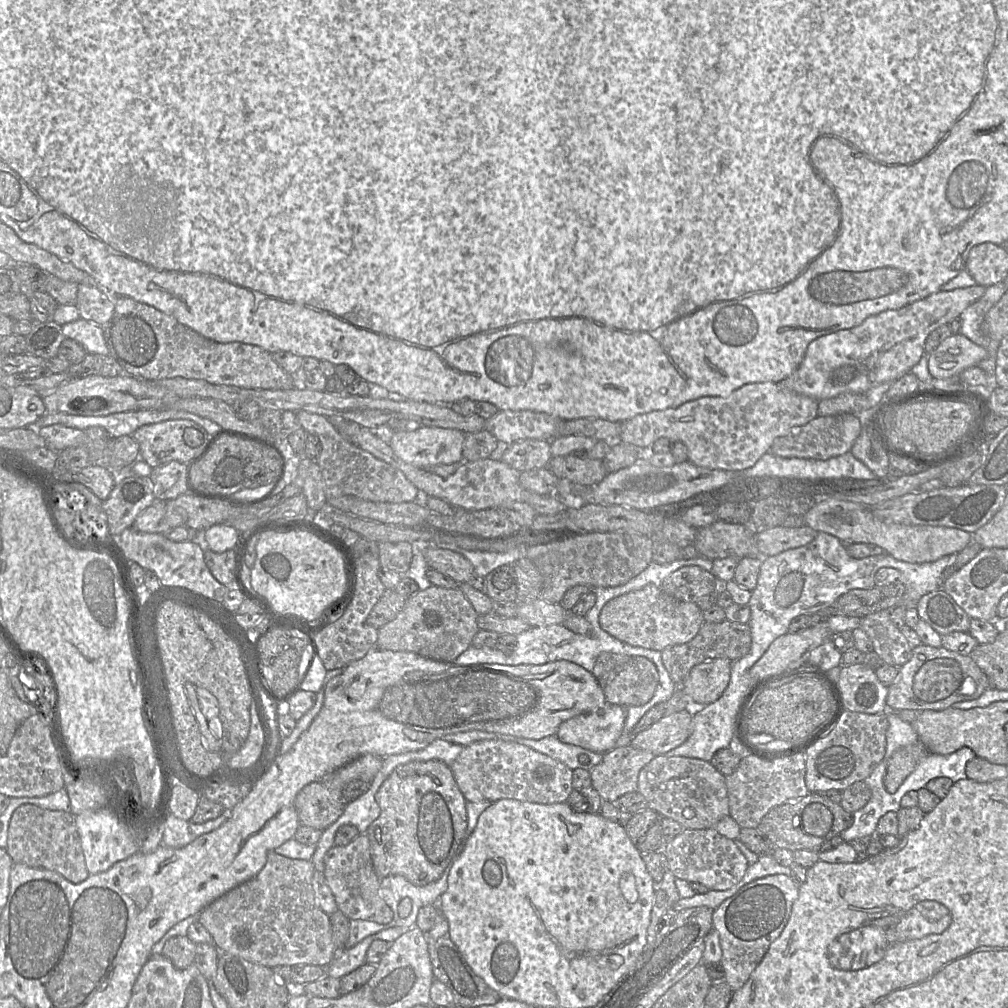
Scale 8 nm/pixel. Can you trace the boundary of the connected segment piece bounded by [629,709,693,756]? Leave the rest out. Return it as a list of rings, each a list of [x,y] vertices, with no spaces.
[[[687,709],[670,714],[636,735],[629,745],[649,751],[654,756],[665,755],[688,739],[692,732],[692,718],[692,710]]]

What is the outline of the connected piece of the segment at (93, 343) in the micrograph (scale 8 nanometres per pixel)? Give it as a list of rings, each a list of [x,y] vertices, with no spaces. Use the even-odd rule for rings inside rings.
[[[79,318],[62,325],[62,332],[65,338],[80,343],[89,354],[109,355],[102,327],[94,322]]]

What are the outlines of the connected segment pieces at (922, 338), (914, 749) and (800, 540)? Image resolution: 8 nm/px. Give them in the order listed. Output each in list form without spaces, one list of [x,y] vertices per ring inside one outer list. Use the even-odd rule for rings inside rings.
[[[975,285],[938,291],[900,309],[871,315],[853,328],[820,336],[808,345],[797,370],[780,383],[793,392],[822,400],[844,392],[864,394],[879,383],[894,382],[919,362],[929,334],[959,317],[985,290],[986,287]]]
[[[920,741],[918,743],[896,749],[889,758],[886,767],[886,773],[883,780],[886,790],[889,793],[894,793],[898,789],[898,787],[905,781],[905,779],[917,768],[920,761],[928,754],[933,754],[933,753],[929,753],[929,751]]]
[[[808,525],[802,527],[775,526],[757,530],[757,555],[769,557],[788,549],[798,548],[815,539],[818,532]]]

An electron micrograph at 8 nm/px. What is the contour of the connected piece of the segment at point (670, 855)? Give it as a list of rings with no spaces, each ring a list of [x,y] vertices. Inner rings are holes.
[[[714,828],[684,829],[662,849],[670,871],[675,877],[698,882],[710,890],[727,890],[737,884],[745,874],[749,863],[734,840],[720,834]]]

